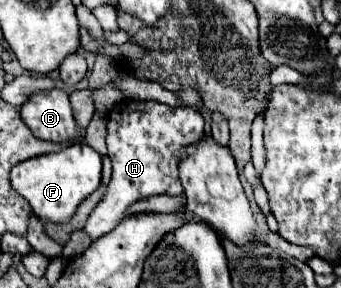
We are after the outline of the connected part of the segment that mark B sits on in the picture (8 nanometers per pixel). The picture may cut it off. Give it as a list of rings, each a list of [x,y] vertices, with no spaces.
[[[61,89],[37,93],[21,107],[21,119],[31,133],[39,139],[53,143],[79,143],[85,139],[85,131],[77,127],[69,97]]]

